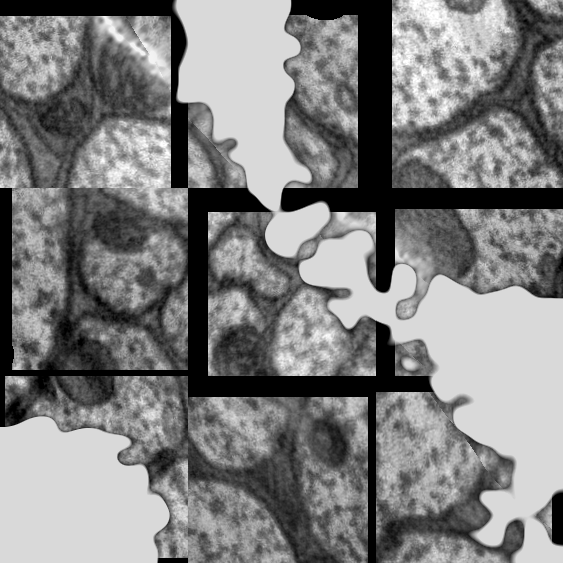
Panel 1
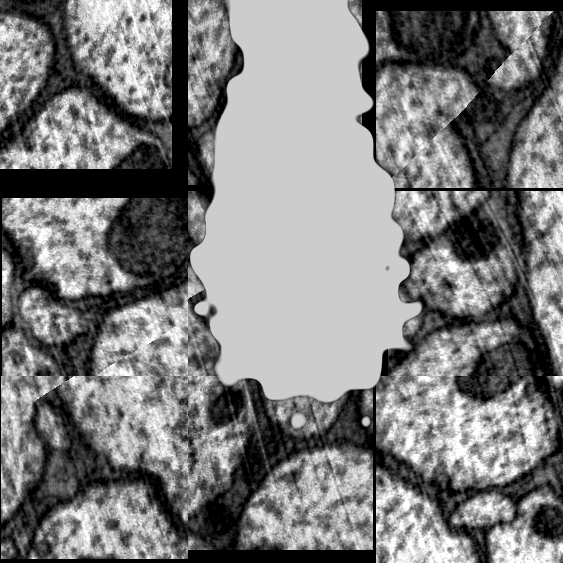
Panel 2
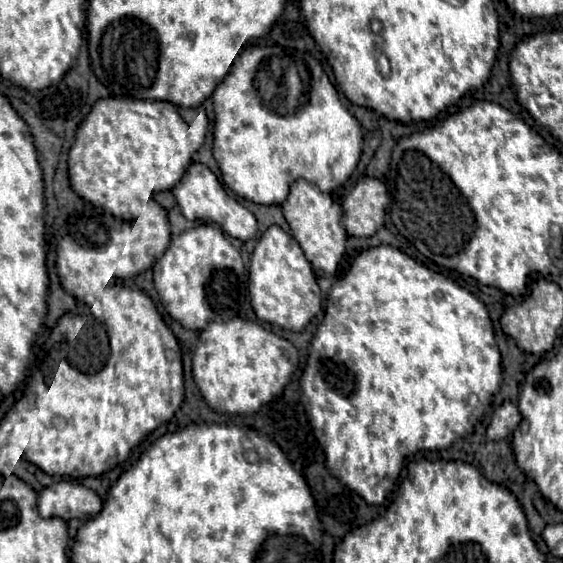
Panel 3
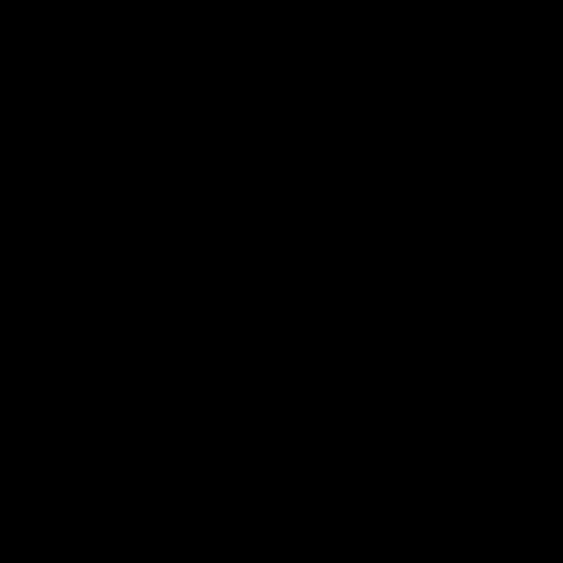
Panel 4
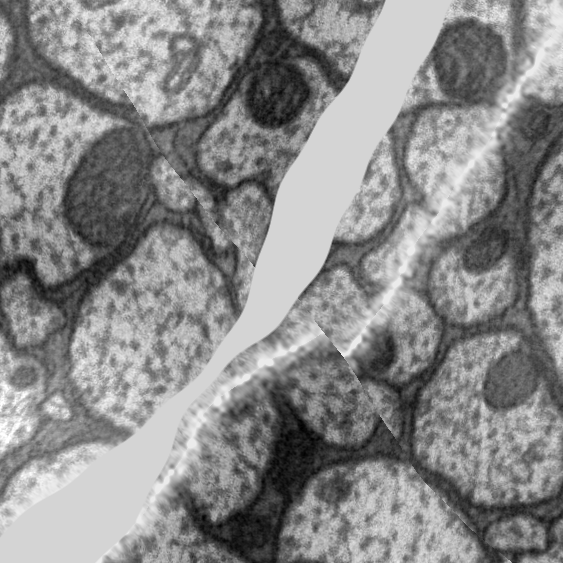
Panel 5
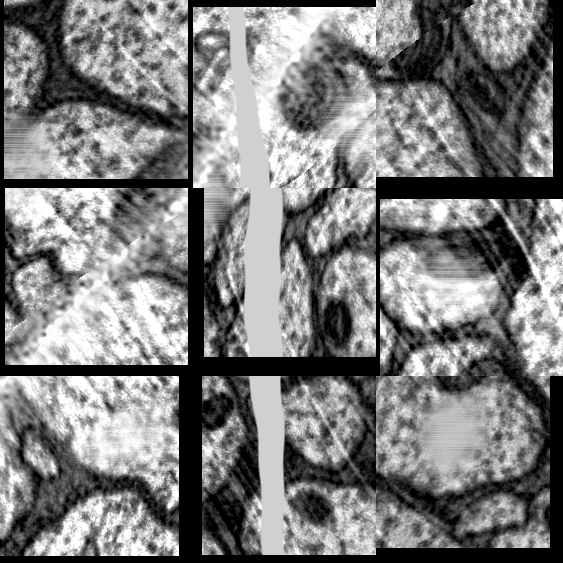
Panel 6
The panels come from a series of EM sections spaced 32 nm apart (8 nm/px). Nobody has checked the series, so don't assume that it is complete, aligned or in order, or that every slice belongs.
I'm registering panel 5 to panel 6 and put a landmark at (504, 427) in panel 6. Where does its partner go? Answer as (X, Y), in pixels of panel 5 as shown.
(538, 447)

